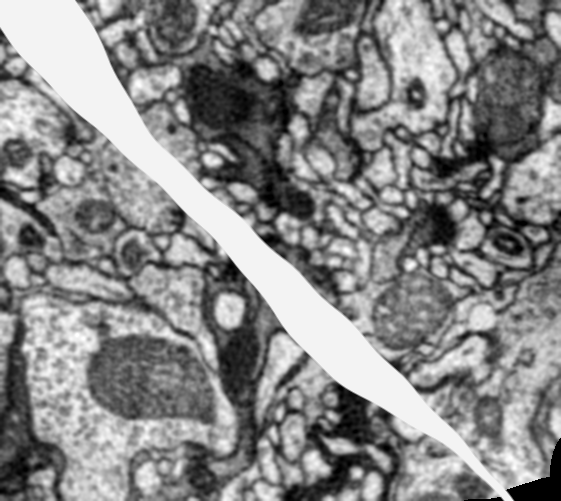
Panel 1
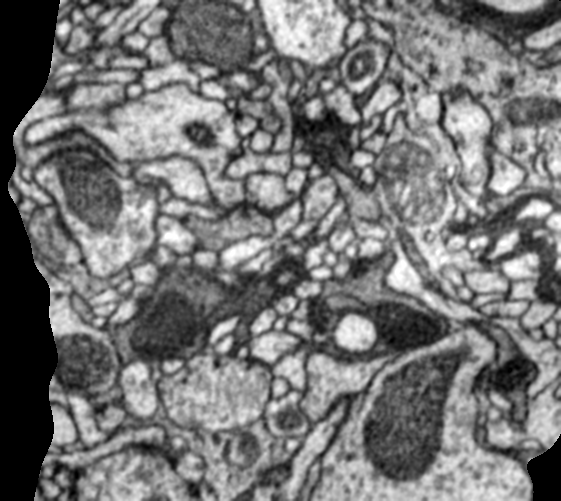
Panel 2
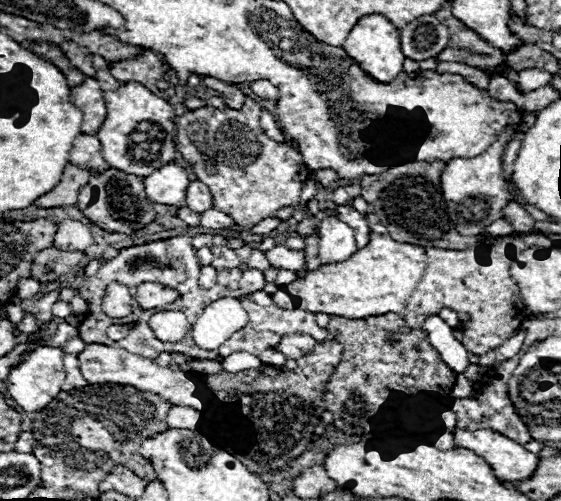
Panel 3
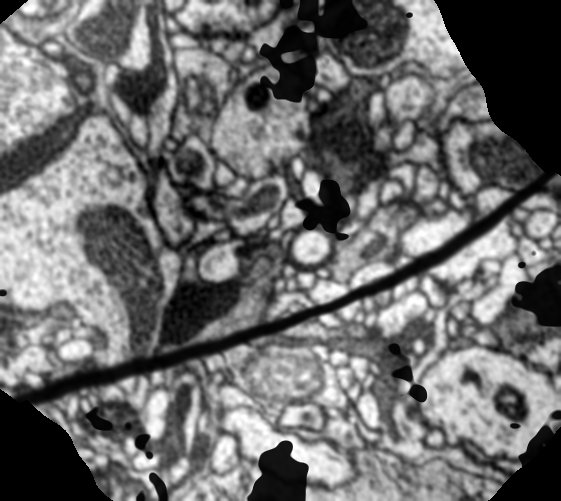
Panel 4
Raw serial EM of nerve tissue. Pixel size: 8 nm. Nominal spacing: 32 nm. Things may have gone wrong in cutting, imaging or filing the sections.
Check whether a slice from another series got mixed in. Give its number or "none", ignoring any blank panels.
3

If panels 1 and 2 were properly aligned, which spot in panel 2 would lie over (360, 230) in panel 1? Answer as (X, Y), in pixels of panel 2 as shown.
(325, 223)

